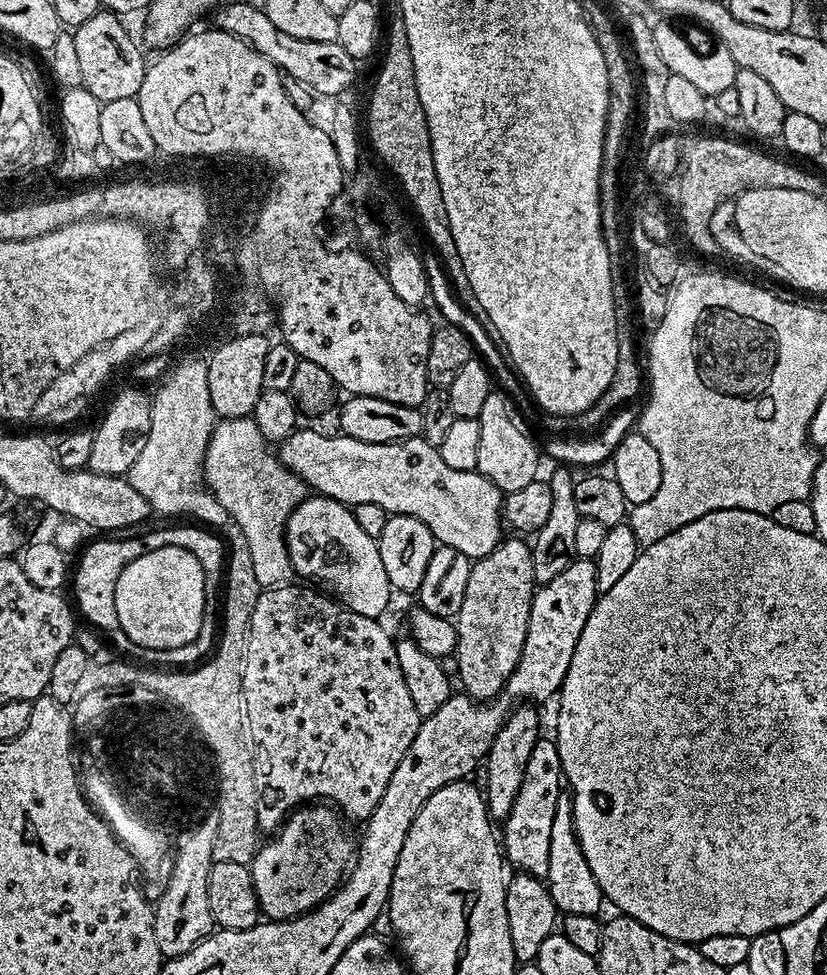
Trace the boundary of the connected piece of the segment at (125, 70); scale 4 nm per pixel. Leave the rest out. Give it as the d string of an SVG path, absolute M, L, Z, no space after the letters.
M101 10L86 18L86 22L75 25L72 32L74 51L78 53L78 63L82 70L82 87L100 100L101 104L118 102L118 98L134 100L138 90L142 90L146 59L140 53L138 40L136 45L135 38L128 33L124 24L127 23L116 13Z

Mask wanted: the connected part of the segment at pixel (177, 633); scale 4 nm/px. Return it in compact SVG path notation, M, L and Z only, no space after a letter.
M164 548L164 552L152 552L152 556L144 556L144 560L136 560L124 576L120 576L120 592L116 592L116 604L120 604L120 620L124 620L124 628L132 632L132 640L140 640L143 644L156 644L156 650L170 650L171 647L186 646L197 639L196 628L200 628L200 588L204 584L202 566L198 558L190 552L176 552L176 548Z

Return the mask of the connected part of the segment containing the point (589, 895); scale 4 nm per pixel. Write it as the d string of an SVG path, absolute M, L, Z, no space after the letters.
M562 792L555 804L553 825L550 828L550 853L547 863L547 874L544 877L548 886L551 900L561 915L573 916L574 914L586 914L596 916L604 899L601 887L594 879L590 866L586 863L582 854L580 843L577 840L576 831L573 828L572 798L569 793Z

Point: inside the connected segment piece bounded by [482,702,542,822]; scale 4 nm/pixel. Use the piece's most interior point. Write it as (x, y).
(506, 761)

